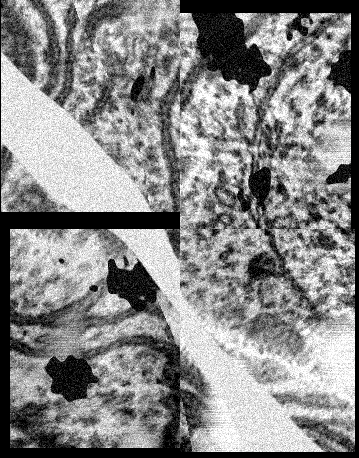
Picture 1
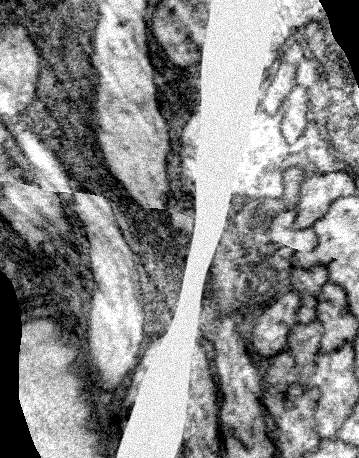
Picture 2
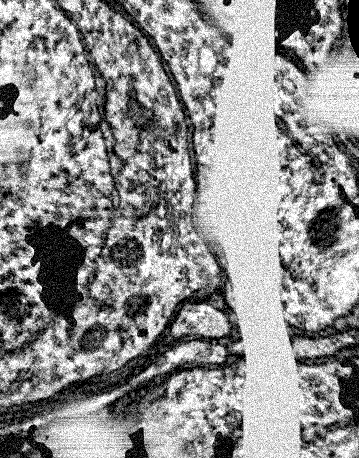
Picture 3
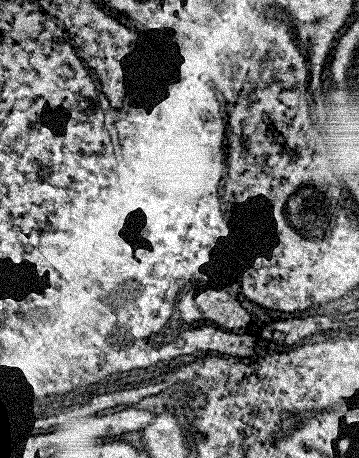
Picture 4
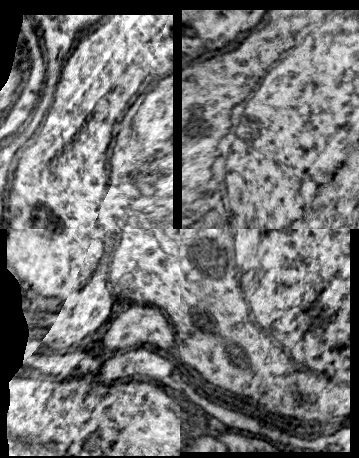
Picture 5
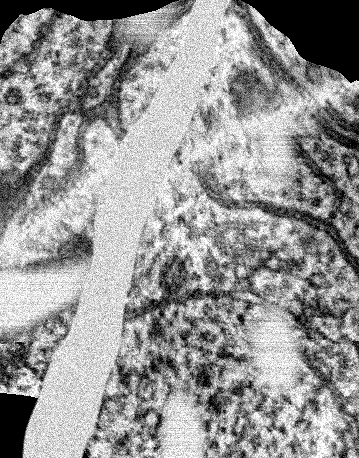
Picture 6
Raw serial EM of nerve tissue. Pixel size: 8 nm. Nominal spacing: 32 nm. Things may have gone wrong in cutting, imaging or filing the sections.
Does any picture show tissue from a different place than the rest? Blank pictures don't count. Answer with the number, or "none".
2

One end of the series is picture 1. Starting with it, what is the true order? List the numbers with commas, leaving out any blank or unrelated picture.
1, 4, 6, 5, 3

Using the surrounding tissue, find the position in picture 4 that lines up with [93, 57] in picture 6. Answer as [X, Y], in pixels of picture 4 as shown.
[311, 349]

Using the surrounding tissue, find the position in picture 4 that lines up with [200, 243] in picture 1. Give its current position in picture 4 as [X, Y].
[196, 207]

